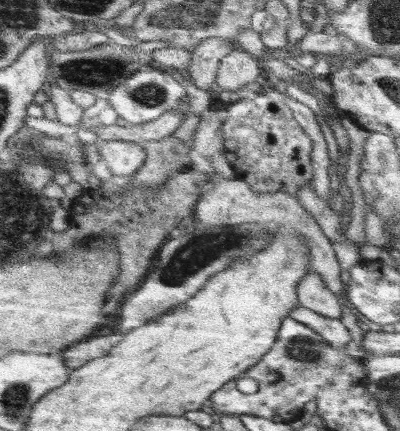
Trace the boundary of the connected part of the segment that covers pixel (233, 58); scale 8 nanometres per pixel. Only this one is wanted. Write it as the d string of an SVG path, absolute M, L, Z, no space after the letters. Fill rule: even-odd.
M231 50L222 57L215 82L223 90L237 91L245 85L255 86L265 74L260 60L243 50Z

